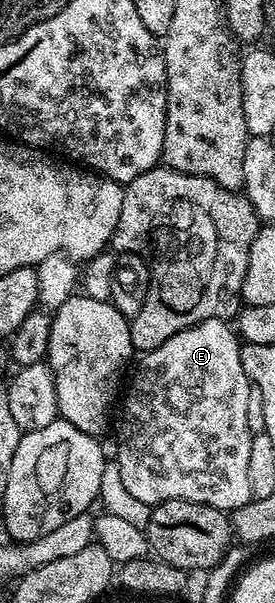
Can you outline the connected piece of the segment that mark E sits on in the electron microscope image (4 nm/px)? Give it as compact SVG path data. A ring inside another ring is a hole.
M208 319L175 333L175 337L167 337L159 349L144 352L136 360L137 368L135 363L133 376L130 379L128 376L120 400L121 424L117 427L115 455L123 486L131 497L150 505L176 499L191 501L211 505L226 513L247 505L253 498L251 481L247 481L247 464L254 437L247 427L251 384L243 369L242 346L236 330L226 320Z

